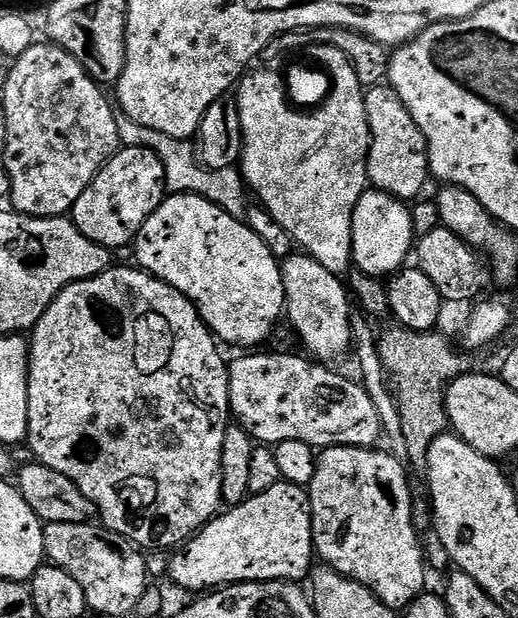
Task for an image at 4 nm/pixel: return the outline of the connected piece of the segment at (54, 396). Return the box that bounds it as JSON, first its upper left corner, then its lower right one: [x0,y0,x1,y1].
[27,265,231,550]

